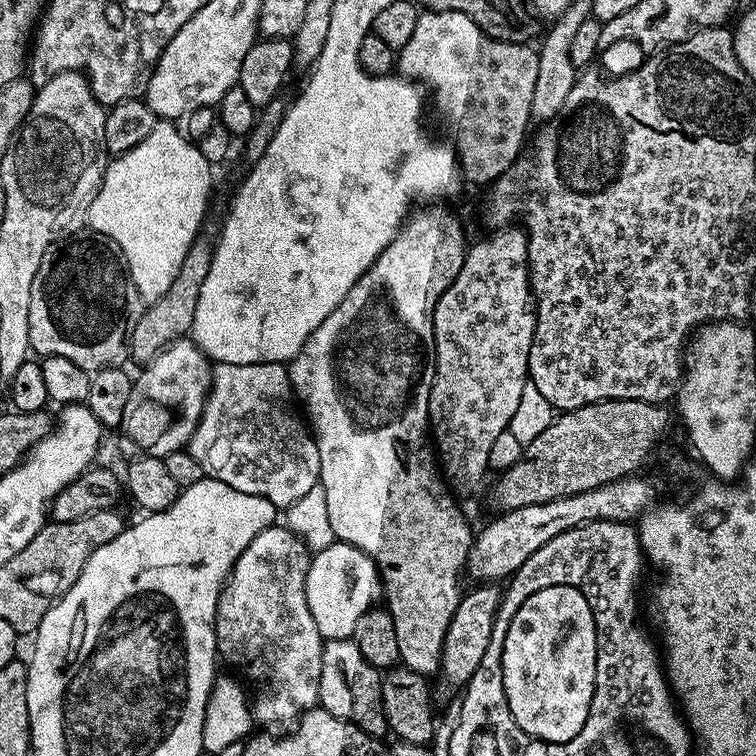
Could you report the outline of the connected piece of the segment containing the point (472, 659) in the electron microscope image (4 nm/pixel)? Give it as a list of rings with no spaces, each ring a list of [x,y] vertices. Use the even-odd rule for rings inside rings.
[[[496,582],[481,583],[473,592],[465,591],[461,595],[460,605],[454,612],[454,618],[450,618],[450,626],[442,646],[438,673],[440,681],[434,684],[434,692],[437,697],[451,698],[468,687],[474,670],[478,670],[478,666],[486,654],[486,646],[490,646],[490,634],[494,634],[494,622],[500,609],[501,595],[501,585]]]

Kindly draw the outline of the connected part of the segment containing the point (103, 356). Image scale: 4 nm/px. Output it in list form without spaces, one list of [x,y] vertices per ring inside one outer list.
[[[88,230],[52,244],[40,259],[38,274],[30,290],[29,349],[40,358],[70,358],[74,366],[82,366],[82,370],[90,374],[123,365],[123,360],[129,359],[128,343],[134,334],[134,326],[138,326],[138,318],[146,307],[141,289],[136,289],[132,280],[135,280],[133,273],[128,271],[120,247],[108,236]]]

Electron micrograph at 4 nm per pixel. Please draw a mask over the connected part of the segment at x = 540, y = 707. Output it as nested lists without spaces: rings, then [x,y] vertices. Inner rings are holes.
[[[572,584],[543,587],[519,607],[511,619],[510,629],[503,642],[503,689],[511,716],[524,734],[531,739],[549,744],[564,744],[573,740],[589,716],[593,695],[596,692],[596,672],[600,666],[599,636],[589,600]]]

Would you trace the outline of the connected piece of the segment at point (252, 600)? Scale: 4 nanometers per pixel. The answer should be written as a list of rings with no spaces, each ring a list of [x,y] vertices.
[[[273,526],[271,528],[267,528],[266,530],[262,530],[262,534],[258,534],[258,538],[254,538],[254,542],[250,542],[250,546],[246,546],[246,550],[242,550],[242,554],[238,558],[238,562],[234,562],[234,566],[232,567],[232,572],[228,576],[228,581],[224,583],[223,590],[220,591],[220,597],[218,598],[218,610],[216,611],[216,650],[221,661],[224,660],[229,664],[232,669],[235,670],[242,677],[243,683],[247,685],[250,689],[250,703],[252,706],[252,718],[253,721],[257,725],[265,724],[265,729],[268,730],[276,730],[272,728],[284,728],[280,730],[288,730],[293,727],[299,721],[300,717],[304,715],[305,712],[309,712],[314,707],[317,707],[319,698],[320,698],[320,675],[322,674],[322,650],[324,649],[324,637],[318,634],[318,626],[314,626],[314,618],[310,614],[310,606],[306,606],[306,574],[308,573],[308,561],[310,559],[310,549],[307,544],[304,543],[300,537],[294,535],[293,532],[290,531],[286,526]]]

